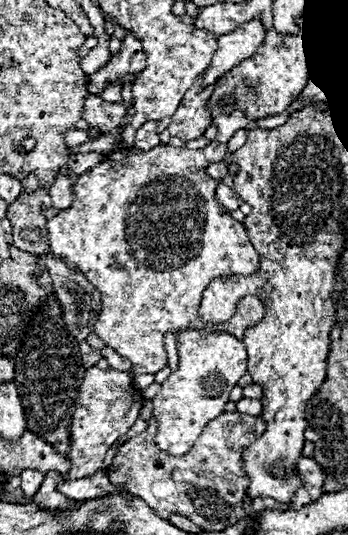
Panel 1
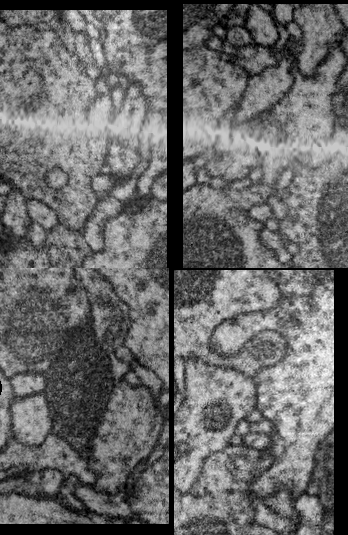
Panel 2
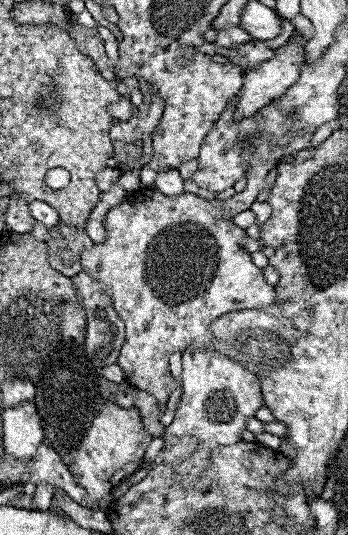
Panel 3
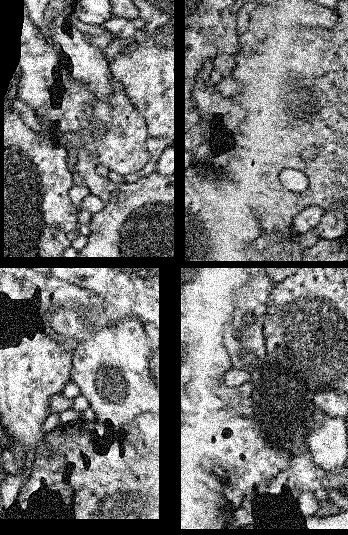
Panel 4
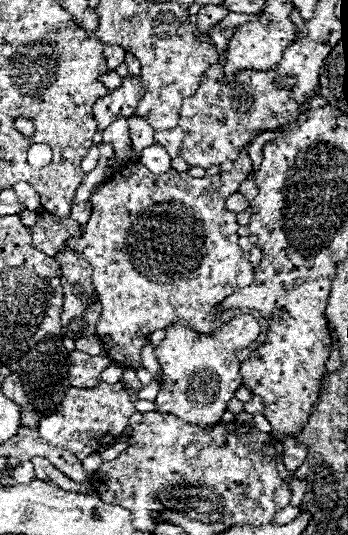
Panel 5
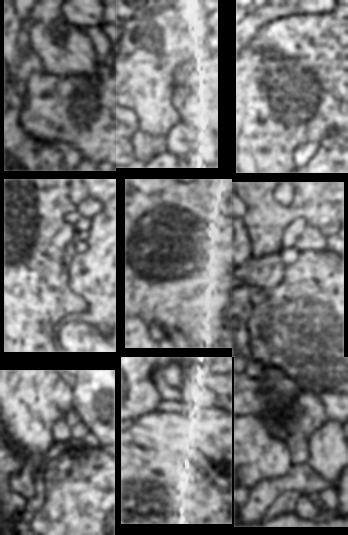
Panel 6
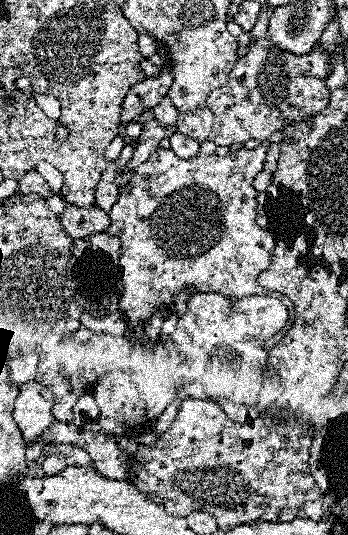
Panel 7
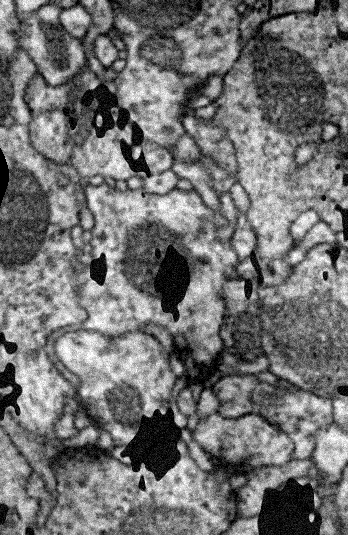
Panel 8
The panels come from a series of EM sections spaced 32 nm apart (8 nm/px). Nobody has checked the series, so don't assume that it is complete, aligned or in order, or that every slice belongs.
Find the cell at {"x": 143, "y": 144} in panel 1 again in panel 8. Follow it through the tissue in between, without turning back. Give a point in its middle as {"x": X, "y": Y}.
{"x": 158, "y": 184}

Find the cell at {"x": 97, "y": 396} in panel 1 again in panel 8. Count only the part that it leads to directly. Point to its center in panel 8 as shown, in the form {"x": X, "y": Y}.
{"x": 247, "y": 443}

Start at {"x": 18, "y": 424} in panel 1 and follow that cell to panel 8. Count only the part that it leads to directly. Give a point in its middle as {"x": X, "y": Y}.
{"x": 333, "y": 448}

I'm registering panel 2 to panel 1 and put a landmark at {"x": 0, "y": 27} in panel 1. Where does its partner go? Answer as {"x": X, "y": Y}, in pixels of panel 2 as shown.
{"x": 21, "y": 70}

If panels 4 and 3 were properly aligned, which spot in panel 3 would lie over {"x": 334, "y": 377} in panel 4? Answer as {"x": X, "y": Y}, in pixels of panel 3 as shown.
{"x": 13, "y": 369}

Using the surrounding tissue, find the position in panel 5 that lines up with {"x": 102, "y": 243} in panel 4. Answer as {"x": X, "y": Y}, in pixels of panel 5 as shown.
{"x": 224, "y": 244}

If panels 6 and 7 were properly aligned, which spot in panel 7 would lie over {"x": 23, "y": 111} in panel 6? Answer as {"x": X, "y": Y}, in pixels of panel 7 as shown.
{"x": 326, "y": 90}

